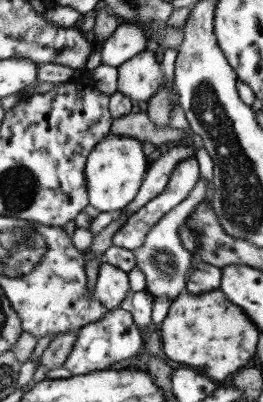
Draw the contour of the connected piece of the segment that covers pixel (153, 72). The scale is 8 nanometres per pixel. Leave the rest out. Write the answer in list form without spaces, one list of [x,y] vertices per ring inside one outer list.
[[[144,49],[119,64],[116,90],[133,102],[146,102],[158,92],[163,78],[154,53]]]

